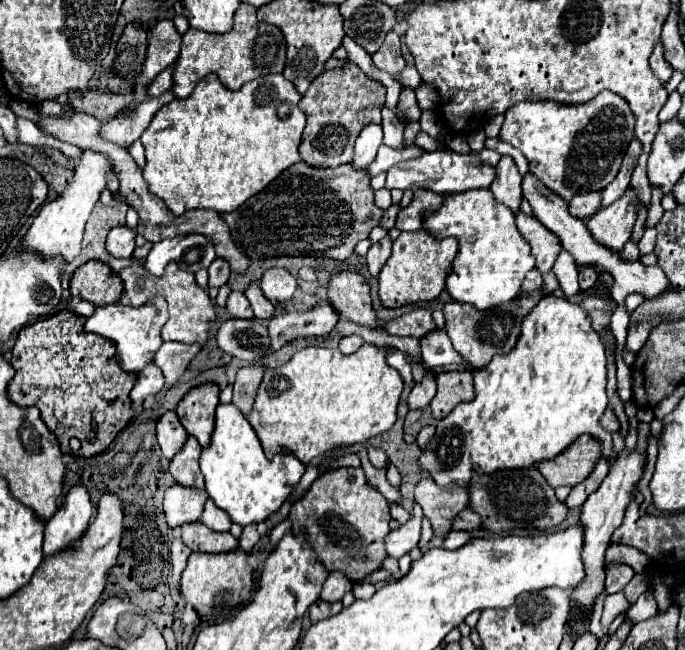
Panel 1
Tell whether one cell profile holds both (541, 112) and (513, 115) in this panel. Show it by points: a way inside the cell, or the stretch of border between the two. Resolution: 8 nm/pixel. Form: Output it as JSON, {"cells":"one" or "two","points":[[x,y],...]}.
{"cells":"one","points":[[527,114]]}

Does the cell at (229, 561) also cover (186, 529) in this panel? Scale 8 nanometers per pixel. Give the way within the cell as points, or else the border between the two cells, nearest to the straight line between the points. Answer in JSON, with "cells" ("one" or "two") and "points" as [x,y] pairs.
{"cells":"two","points":[[192,552],[230,552],[231,550],[235,550],[235,548],[238,547]]}

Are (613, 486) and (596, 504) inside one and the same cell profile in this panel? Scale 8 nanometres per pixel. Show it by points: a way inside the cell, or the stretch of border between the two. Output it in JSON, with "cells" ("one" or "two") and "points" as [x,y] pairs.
{"cells":"one","points":[[604,503]]}

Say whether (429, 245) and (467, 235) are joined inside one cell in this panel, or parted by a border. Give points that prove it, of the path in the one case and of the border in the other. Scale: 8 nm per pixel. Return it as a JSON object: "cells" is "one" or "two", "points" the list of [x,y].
{"cells":"two","points":[[423,227],[431,236],[435,236],[439,240],[453,237],[459,241],[459,251],[452,263],[450,274],[445,280],[445,289]]}

